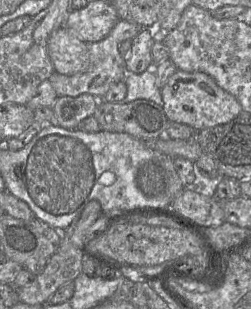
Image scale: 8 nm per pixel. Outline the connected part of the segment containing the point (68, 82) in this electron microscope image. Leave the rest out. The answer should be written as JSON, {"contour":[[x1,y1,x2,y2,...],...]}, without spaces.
{"contour":[[118,20,106,38,88,44,90,65,87,71,72,76,54,72,50,76,48,80,52,84,57,96,77,97,81,94,90,94,99,100,103,100,109,88,118,82,124,81,127,74,126,61,119,53,120,44,126,40,133,40,142,30,143,28,137,24]]}

